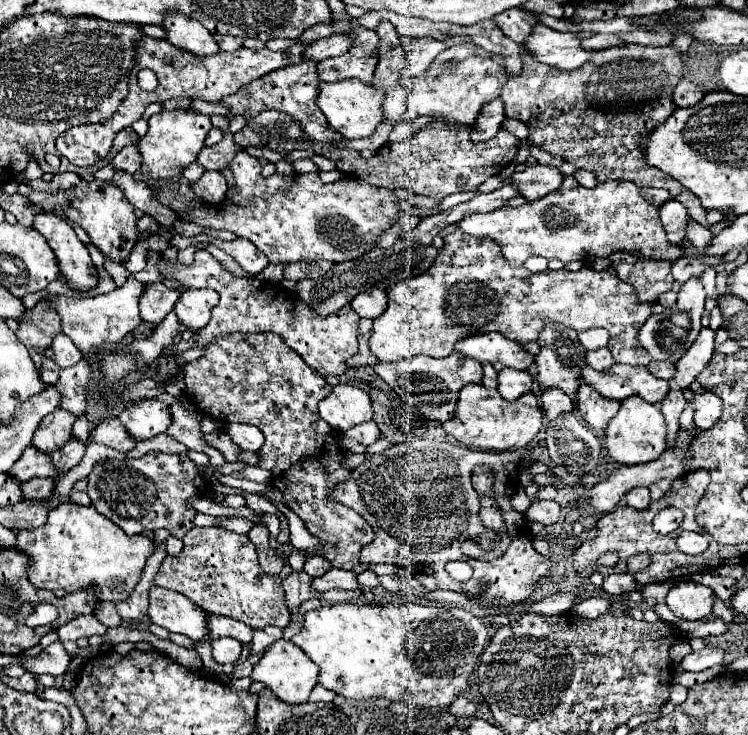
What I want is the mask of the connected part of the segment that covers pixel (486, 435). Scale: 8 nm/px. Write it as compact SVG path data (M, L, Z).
M468 384L460 390L460 400L456 404L452 420L444 422L442 428L472 450L510 450L524 448L542 428L542 408L532 392L526 392L514 402L506 402L498 390L488 390L482 384Z

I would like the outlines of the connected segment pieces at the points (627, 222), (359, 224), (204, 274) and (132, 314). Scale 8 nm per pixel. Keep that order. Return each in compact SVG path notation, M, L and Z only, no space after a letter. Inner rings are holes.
M564 176L564 184L558 190L546 194L536 202L522 204L518 208L504 206L488 214L472 214L460 220L458 228L472 236L490 236L492 240L496 240L502 248L504 258L508 258L510 266L522 266L530 256L544 256L548 260L558 258L564 262L572 262L574 258L584 260L588 256L610 258L610 254L614 252L630 252L638 258L668 260L668 262L676 262L678 258L682 258L682 246L670 244L670 240L666 238L666 230L662 228L658 216L654 214L654 206L640 196L640 188L632 182L620 182L620 180L608 180L596 184L594 188L584 188L576 182L574 176Z
M246 150L236 152L228 164L228 170L232 172L234 186L228 188L222 204L206 206L206 200L196 198L190 202L190 212L186 214L184 208L188 206L188 198L176 190L174 198L170 200L170 208L180 218L188 218L206 230L236 232L262 250L274 264L290 264L300 260L330 260L340 264L354 260L372 250L382 232L398 222L398 198L390 190L370 186L358 178L342 178L332 184L324 184L316 172L294 172L290 176L274 172L272 176L262 178L260 160Z
M196 250L192 264L182 264L178 260L166 260L160 256L158 272L168 278L176 280L184 290L196 288L212 288L218 292L220 302L212 308L210 322L194 334L194 344L198 348L206 346L220 334L232 332L274 332L278 334L292 350L296 350L302 360L322 378L326 376L340 376L348 370L346 360L356 354L356 324L360 316L352 310L352 306L342 306L338 312L328 316L318 316L306 302L300 298L292 298L288 290L274 286L264 280L250 280L250 278L236 278L226 272L220 262L206 250Z
M126 280L120 288L94 296L94 298L64 298L64 296L54 296L54 306L56 312L62 318L62 332L72 338L72 342L80 348L80 352L94 362L96 356L108 348L116 346L128 332L132 332L142 320L140 320L140 310L138 310L138 300L144 292L146 284L138 280Z

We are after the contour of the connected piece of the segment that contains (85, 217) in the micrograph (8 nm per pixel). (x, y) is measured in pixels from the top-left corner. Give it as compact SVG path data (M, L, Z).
M96 180L92 182L82 182L70 190L58 190L54 194L50 192L32 192L30 202L36 202L42 206L46 212L52 212L54 208L62 210L70 222L80 224L86 234L90 236L90 242L112 262L124 264L138 240L138 230L136 230L136 216L132 206L124 202L124 196L120 194L120 188L116 188L110 182L98 184Z

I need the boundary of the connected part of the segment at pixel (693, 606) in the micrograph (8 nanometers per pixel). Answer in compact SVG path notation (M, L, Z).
M680 582L670 588L668 608L682 620L702 620L712 612L712 590L698 582Z

